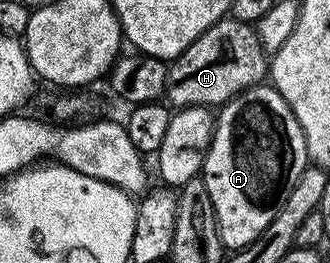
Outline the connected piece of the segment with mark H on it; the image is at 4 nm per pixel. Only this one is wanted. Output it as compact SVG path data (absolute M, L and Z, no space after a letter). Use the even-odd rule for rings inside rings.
M222 19L203 31L203 35L199 35L199 39L195 39L187 51L173 58L169 65L168 104L173 107L224 106L230 99L240 98L241 92L244 94L260 86L264 82L261 80L266 80L270 64L267 50L259 43L254 26Z

